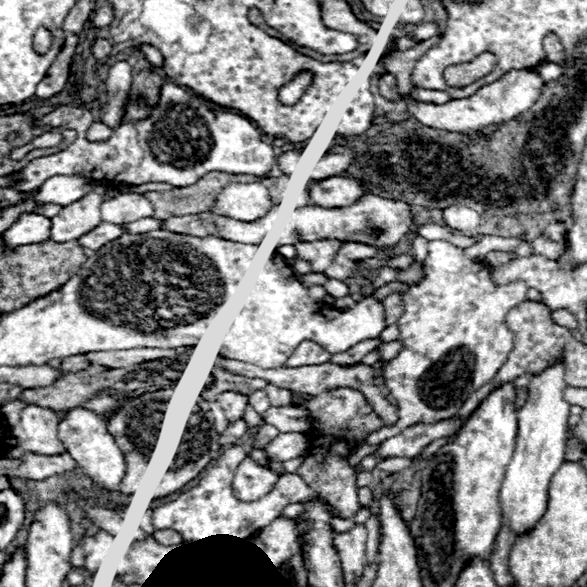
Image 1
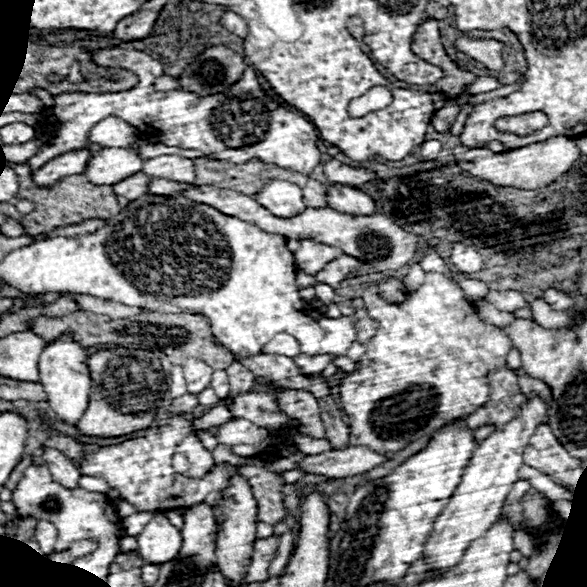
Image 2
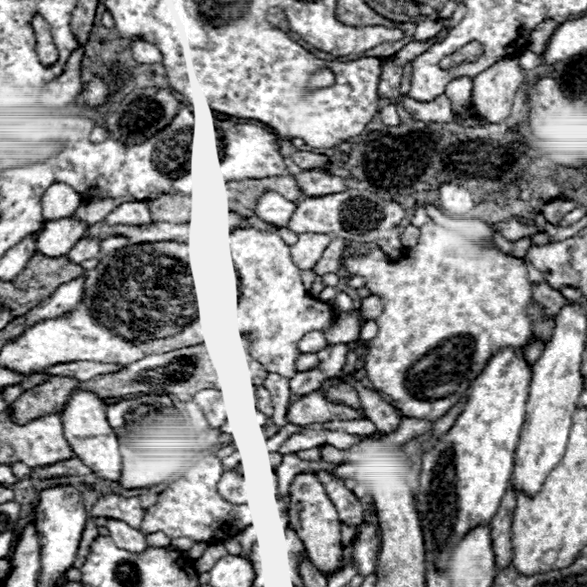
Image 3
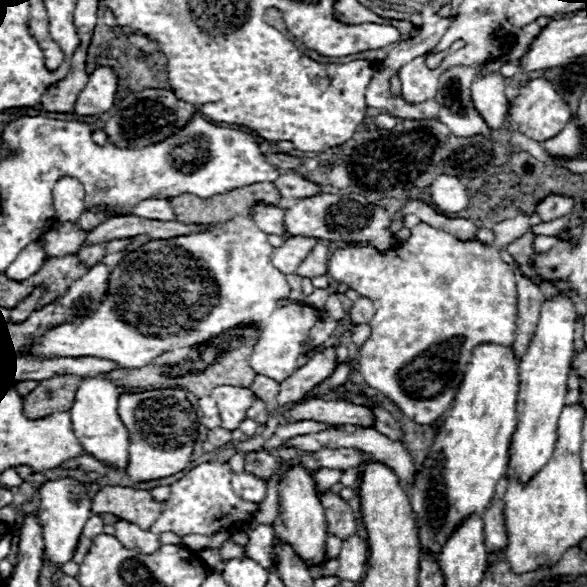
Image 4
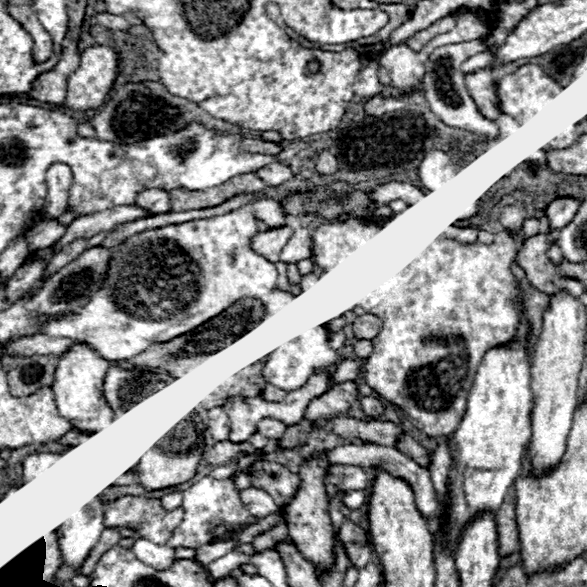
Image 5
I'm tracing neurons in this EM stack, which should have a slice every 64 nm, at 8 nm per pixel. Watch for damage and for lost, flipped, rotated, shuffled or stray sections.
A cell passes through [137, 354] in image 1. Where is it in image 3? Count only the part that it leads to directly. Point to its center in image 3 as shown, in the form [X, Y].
[82, 372]

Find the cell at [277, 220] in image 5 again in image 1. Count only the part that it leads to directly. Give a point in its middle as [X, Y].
[241, 202]

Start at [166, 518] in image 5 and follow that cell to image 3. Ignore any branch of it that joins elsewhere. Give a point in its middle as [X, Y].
[130, 511]

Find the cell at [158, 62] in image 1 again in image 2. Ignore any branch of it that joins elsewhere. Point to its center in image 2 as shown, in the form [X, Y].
[233, 23]

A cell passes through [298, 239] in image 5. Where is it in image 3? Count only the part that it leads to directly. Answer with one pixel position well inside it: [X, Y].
[333, 254]

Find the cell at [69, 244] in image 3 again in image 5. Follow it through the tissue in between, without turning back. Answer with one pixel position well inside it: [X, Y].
[44, 234]

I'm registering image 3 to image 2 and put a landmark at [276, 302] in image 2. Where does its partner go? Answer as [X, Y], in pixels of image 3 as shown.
[290, 304]

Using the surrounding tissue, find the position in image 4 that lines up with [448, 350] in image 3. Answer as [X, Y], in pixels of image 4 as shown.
[440, 352]

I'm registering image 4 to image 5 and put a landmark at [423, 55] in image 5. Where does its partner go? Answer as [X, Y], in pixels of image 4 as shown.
[434, 69]

